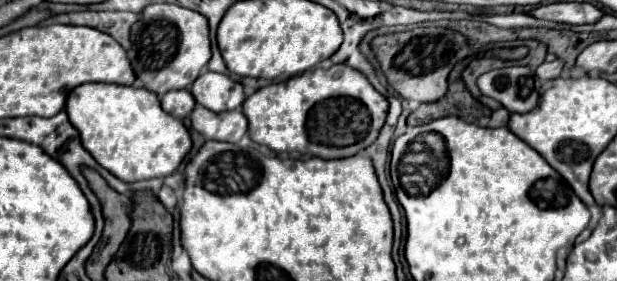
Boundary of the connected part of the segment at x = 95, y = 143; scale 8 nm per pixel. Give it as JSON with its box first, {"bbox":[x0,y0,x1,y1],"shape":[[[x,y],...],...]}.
{"bbox":[66,83,192,183],"shape":[[[86,83],[70,91],[66,99],[70,123],[78,129],[84,149],[114,177],[134,183],[172,175],[192,149],[184,123],[160,107],[156,93],[134,85]]]}

